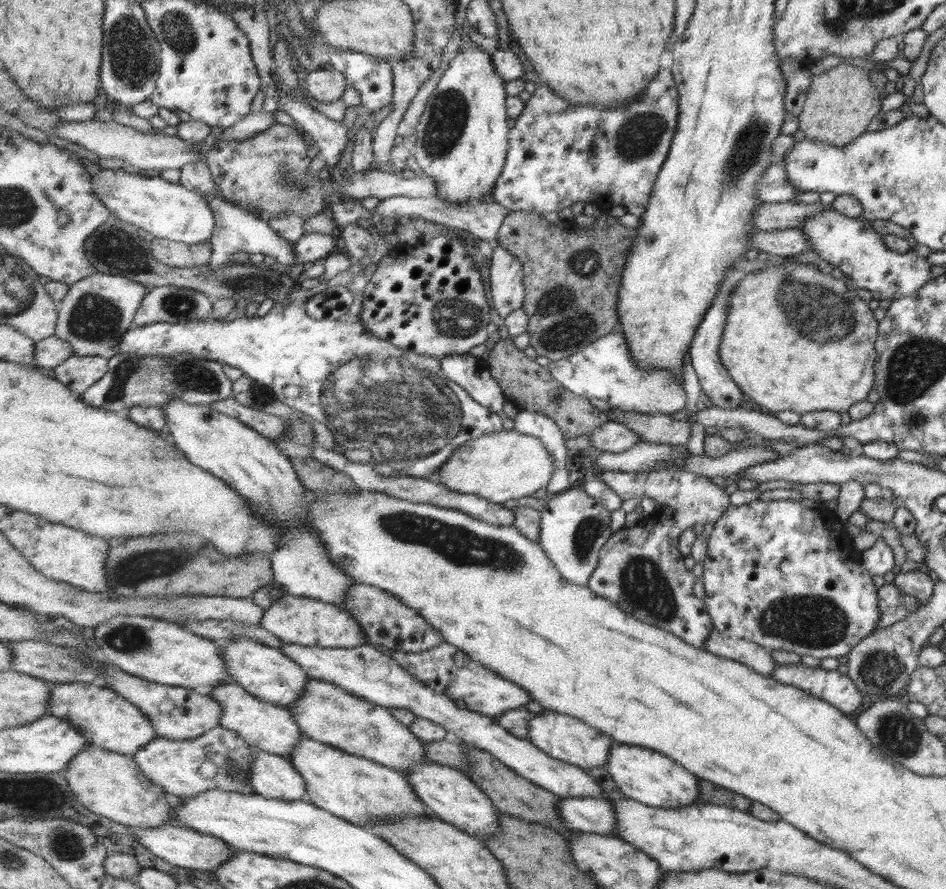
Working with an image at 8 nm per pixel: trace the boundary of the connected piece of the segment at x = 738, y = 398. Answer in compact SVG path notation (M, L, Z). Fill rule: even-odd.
M730 277L721 281L718 294L716 294L714 302L710 304L710 308L706 311L699 327L696 328L694 342L690 346L692 366L694 367L700 390L703 390L710 404L717 408L739 408L744 404L745 394L731 380L726 368L723 368L718 355L718 344L722 339L723 327L726 324L727 303L730 298L730 292L735 289L734 283L735 281Z

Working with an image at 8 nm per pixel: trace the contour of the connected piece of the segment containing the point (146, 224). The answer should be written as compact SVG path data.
M101 168L92 176L92 184L95 194L119 220L138 226L149 239L157 237L187 244L206 243L217 230L215 212L207 200L180 182L173 184L160 176L129 174L122 168Z

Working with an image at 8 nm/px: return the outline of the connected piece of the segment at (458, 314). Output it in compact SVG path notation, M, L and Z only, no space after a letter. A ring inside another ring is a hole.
M426 235L415 245L401 244L380 260L370 281L364 294L362 319L365 328L379 339L440 360L453 354L465 354L489 340L491 298L483 285L482 272L467 252L466 245L457 237Z

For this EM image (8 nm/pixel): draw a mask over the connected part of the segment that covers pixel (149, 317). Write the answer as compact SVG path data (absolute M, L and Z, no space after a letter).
M177 286L153 287L145 295L137 314L135 326L151 323L196 323L208 318L214 300L203 292Z

